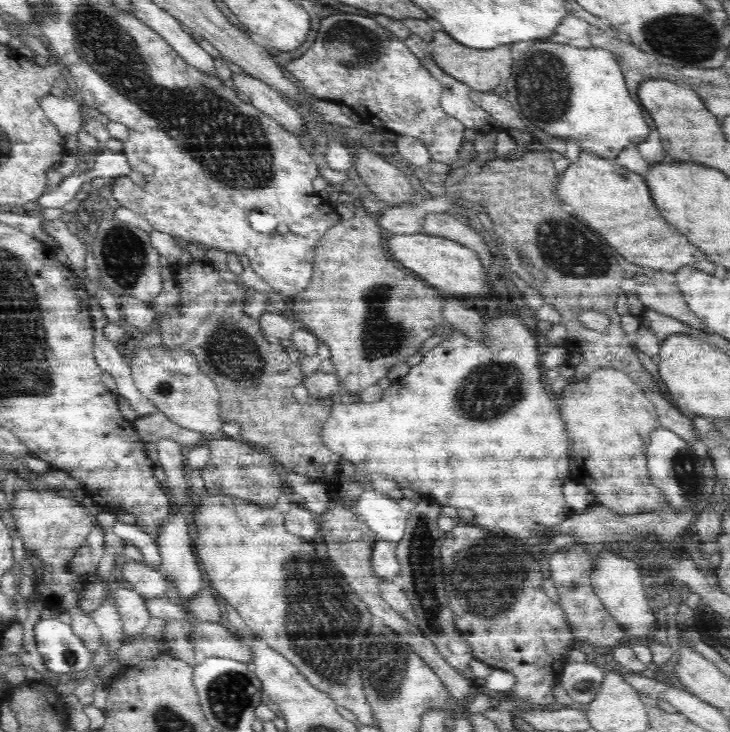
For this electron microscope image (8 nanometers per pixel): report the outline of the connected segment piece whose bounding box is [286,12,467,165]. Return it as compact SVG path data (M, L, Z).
M336 12L322 20L318 38L308 54L294 62L286 64L286 72L290 72L302 88L319 99L334 101L349 106L354 115L366 119L376 128L396 133L398 136L413 136L420 139L433 161L451 165L458 160L458 151L464 141L464 130L467 128L457 118L448 116L441 107L442 85L423 66L419 58L403 43L402 39L394 36L386 28L382 28L374 18Z

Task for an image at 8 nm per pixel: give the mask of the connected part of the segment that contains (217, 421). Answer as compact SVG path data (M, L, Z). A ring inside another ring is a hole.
M160 346L152 350L140 350L132 356L132 378L137 389L174 424L202 432L208 437L220 435L224 422L220 418L220 393L216 382L204 374L199 361L191 352L182 348L172 349L176 349L176 352Z

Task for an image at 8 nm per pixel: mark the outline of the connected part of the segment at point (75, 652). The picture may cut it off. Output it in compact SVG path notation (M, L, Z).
M40 619L34 625L37 650L51 675L62 678L92 670L93 655L68 623Z

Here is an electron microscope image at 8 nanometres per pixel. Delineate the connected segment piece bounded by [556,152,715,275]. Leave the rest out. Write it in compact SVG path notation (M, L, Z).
M582 152L576 162L570 163L568 168L558 177L556 185L557 196L578 219L586 223L594 232L600 234L607 244L615 249L624 260L638 266L648 266L655 271L676 272L684 265L700 269L714 275L714 264L684 236L668 223L656 208L651 196L651 190L646 186L640 174L634 174L625 166L614 163L614 160L600 157L596 154Z

